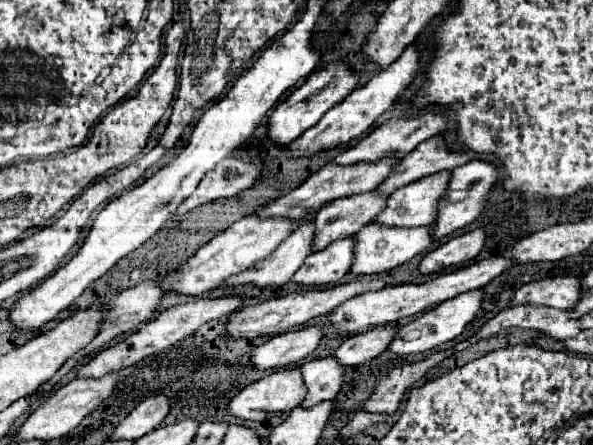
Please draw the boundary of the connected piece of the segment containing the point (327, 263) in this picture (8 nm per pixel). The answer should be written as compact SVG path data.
M354 238L336 240L324 250L310 254L304 260L304 266L292 276L296 284L320 286L320 284L338 284L348 270L352 268L354 260Z

